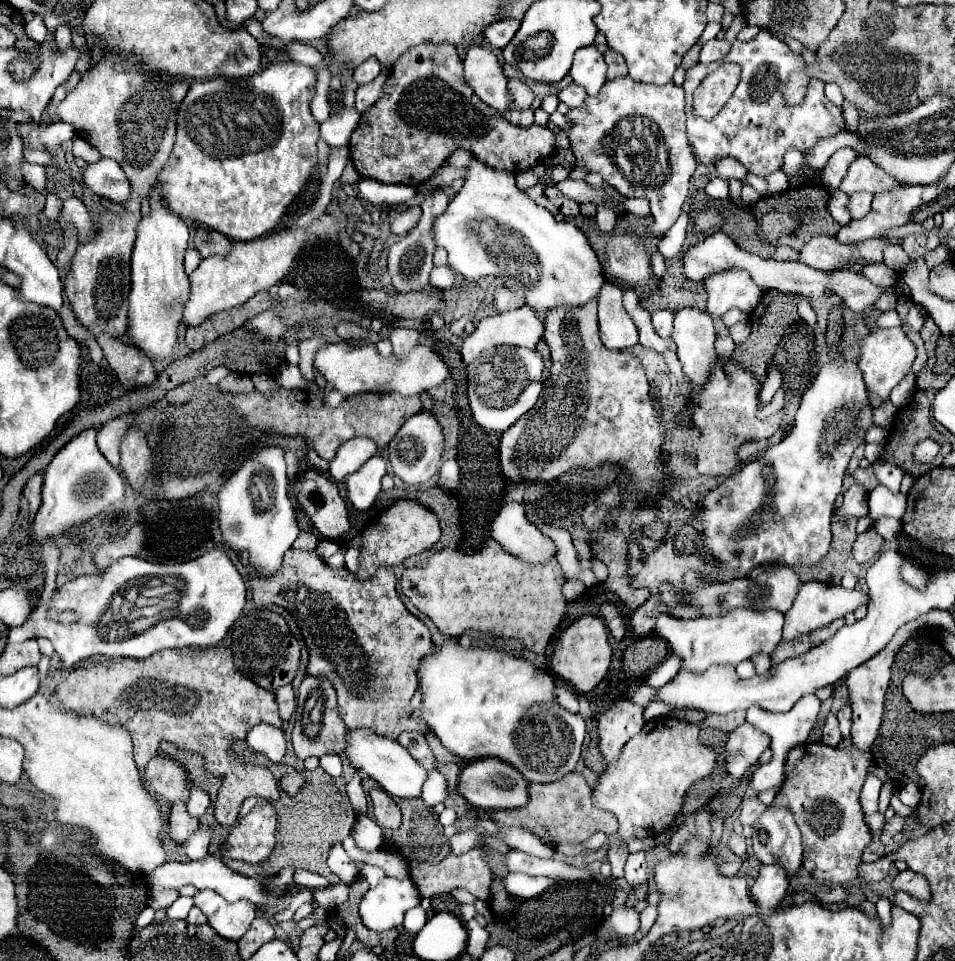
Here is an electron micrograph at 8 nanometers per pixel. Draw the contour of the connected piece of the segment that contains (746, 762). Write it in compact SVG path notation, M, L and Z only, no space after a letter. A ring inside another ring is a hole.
M750 724L738 726L730 732L726 742L726 766L728 774L734 778L744 776L744 772L754 766L760 754L770 746L770 738Z

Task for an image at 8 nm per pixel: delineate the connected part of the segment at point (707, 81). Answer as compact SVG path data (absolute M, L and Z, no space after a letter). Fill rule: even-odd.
M720 64L720 68L708 74L696 88L692 104L694 114L704 120L712 120L720 112L720 108L730 100L738 82L740 82L740 66Z

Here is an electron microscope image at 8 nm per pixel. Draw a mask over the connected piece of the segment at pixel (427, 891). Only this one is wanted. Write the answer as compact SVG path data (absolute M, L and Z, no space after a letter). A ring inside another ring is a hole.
M472 848L472 850L468 850L466 854L460 854L460 856L448 854L438 864L412 860L410 862L410 878L418 886L422 898L432 898L434 894L448 894L452 888L466 888L468 892L472 892L480 900L480 896L490 896L488 886L492 882L492 872L490 872L490 868L488 868L488 864L482 856L484 854L482 854L480 848Z

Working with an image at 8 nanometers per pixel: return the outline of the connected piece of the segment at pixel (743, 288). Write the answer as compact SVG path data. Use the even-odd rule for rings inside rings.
M726 270L708 276L706 280L708 306L706 312L714 318L720 318L730 308L740 308L752 312L762 298L762 290L750 280L744 270Z

